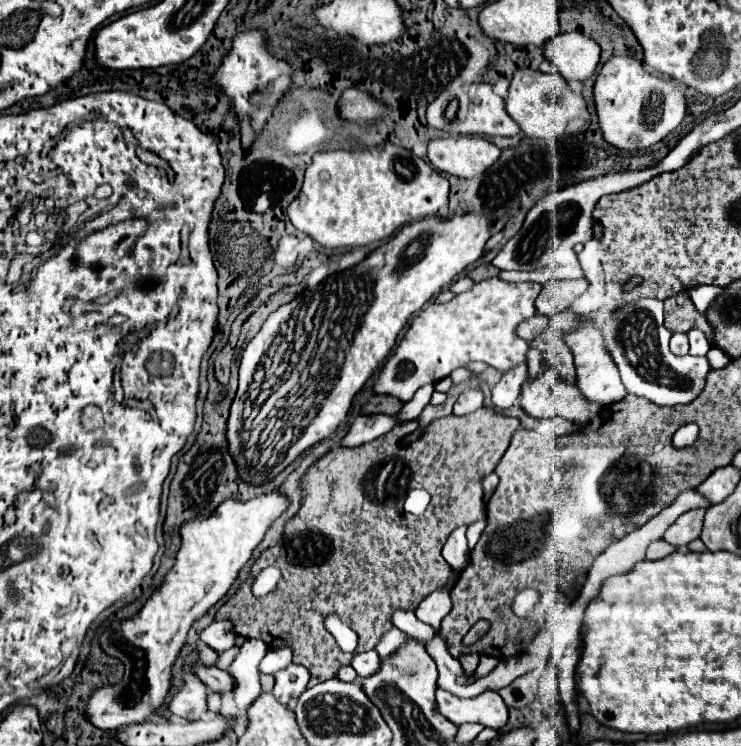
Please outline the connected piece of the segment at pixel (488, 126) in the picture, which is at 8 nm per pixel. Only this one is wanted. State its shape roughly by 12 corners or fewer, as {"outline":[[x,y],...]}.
{"outline":[[490,83],[470,85],[464,121],[448,121],[436,101],[432,127],[448,133],[512,137],[520,127]]}

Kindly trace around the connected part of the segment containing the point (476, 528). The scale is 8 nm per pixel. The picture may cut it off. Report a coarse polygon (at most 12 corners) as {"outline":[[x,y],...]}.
{"outline":[[486,517],[468,525],[466,539],[470,551],[478,543]]}

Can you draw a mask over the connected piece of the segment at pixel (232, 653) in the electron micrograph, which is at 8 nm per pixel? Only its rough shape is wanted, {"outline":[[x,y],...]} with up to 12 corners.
{"outline":[[238,647],[219,654],[216,666],[228,671],[238,653]]}

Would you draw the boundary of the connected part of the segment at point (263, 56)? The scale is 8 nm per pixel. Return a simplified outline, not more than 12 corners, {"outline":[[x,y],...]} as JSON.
{"outline":[[238,33],[214,73],[234,101],[248,149],[292,67],[264,49],[264,33]]}

